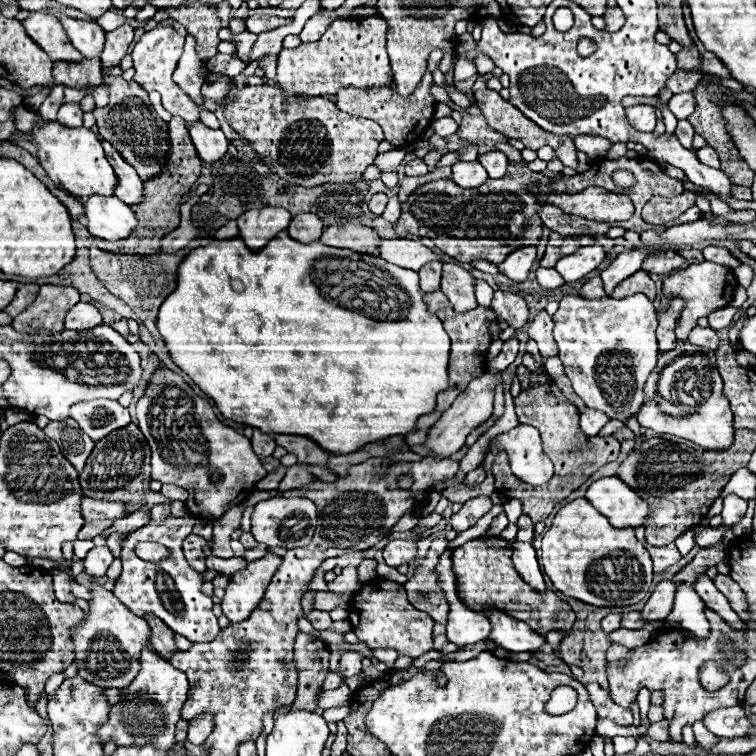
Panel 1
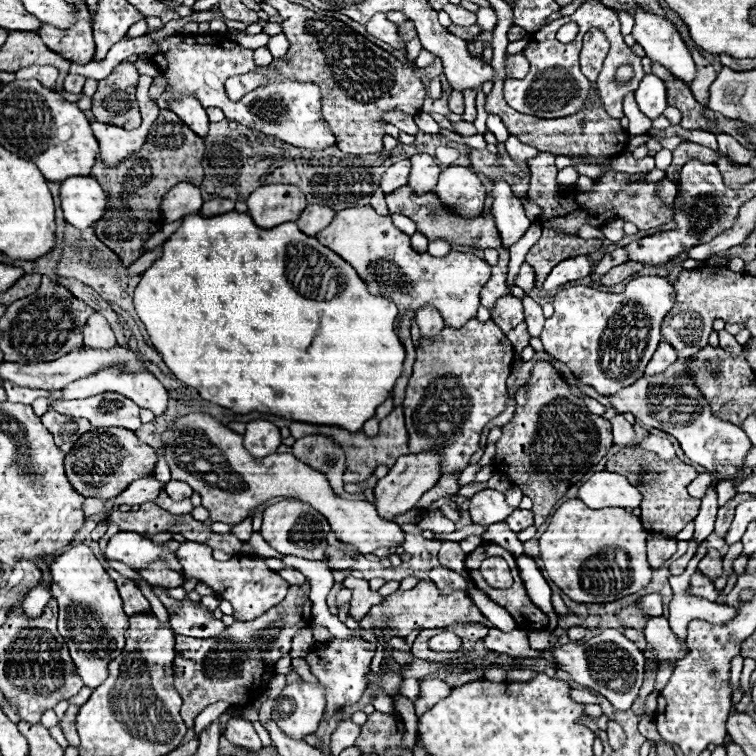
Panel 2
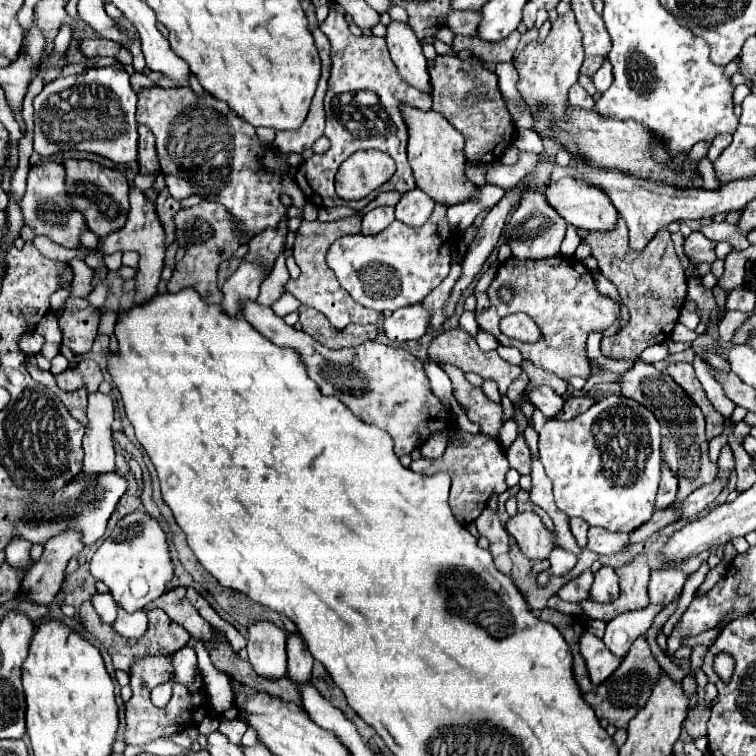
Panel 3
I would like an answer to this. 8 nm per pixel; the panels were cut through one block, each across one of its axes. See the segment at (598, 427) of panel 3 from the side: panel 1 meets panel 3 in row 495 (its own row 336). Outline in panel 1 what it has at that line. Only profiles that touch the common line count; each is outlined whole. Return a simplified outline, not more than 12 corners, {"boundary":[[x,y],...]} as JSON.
{"boundary":[[646,294],[558,302],[554,340],[574,392],[638,414],[656,368]]}

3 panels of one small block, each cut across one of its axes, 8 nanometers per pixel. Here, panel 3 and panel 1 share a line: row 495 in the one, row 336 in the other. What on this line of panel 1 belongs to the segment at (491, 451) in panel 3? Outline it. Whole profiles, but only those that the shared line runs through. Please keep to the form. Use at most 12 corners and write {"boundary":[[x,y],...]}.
{"boundary":[[440,290],[424,304],[452,338],[448,388],[438,394],[444,412],[486,372],[490,324],[498,316],[476,306],[454,312]]}

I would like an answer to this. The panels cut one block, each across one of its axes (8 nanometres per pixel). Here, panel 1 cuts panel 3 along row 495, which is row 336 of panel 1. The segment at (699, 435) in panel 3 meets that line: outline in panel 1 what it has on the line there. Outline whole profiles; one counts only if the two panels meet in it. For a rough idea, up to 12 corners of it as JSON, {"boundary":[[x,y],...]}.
{"boundary":[[696,262],[664,280],[658,312],[674,296],[678,340],[700,318],[730,306],[736,276],[714,262]]}

